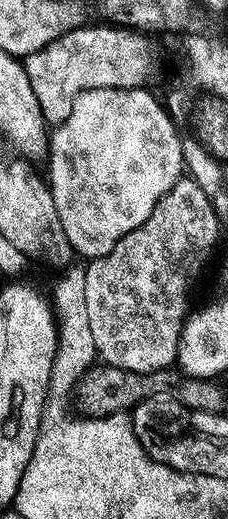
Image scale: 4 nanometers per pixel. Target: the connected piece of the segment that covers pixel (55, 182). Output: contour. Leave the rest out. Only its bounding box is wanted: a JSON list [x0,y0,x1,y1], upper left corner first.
[47,88,185,261]

